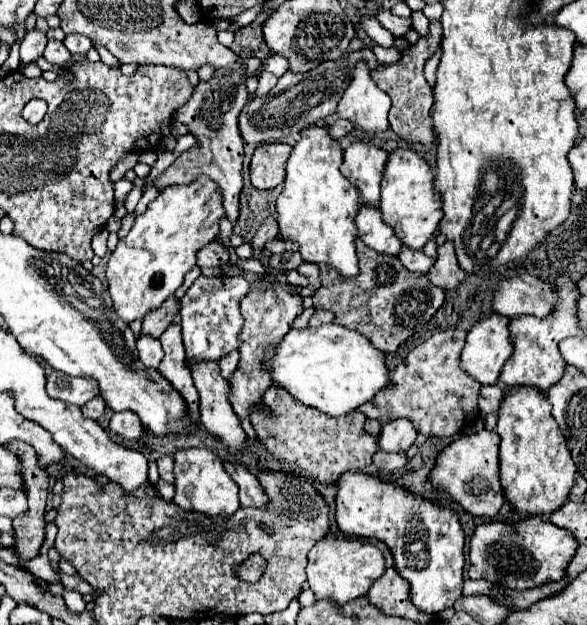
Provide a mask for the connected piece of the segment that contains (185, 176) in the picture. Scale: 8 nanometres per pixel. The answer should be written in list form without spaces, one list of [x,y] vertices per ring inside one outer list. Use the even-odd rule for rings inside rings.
[[[215,70],[215,76],[211,82],[201,82],[189,102],[175,112],[175,120],[183,122],[189,126],[189,130],[195,136],[195,146],[185,150],[155,182],[157,188],[173,186],[173,184],[191,184],[199,176],[209,176],[223,198],[223,208],[227,212],[227,218],[231,220],[233,226],[237,226],[239,218],[239,194],[243,188],[241,180],[241,164],[243,164],[243,140],[239,134],[237,126],[237,116],[241,108],[247,102],[247,88],[245,88],[245,72],[235,70],[235,72],[225,72],[225,70]]]

